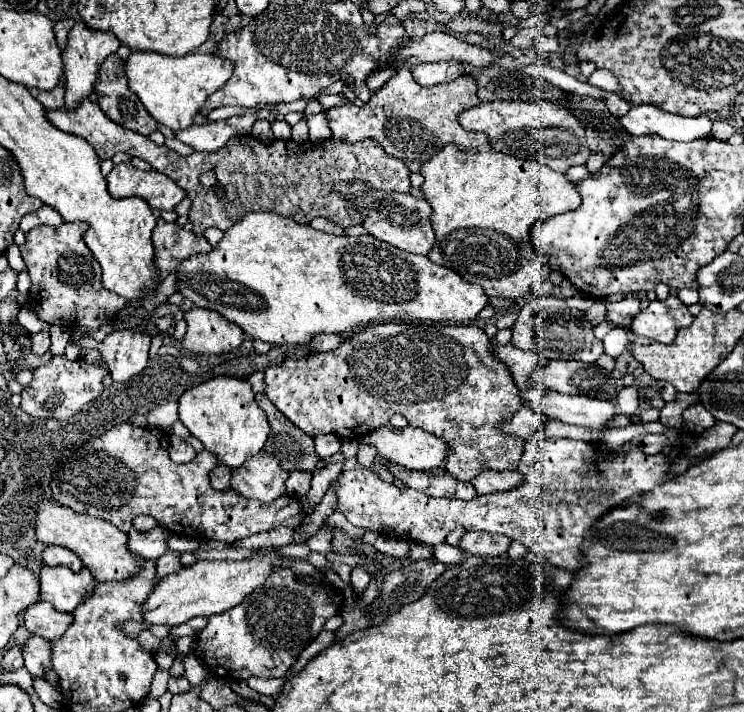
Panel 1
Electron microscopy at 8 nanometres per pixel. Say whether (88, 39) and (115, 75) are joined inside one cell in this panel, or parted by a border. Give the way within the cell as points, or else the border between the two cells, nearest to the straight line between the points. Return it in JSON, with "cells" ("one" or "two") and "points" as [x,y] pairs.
{"cells":"two","points":[[93,91],[95,80],[97,79],[101,64],[103,64],[105,58],[108,58],[111,54],[117,53]]}

